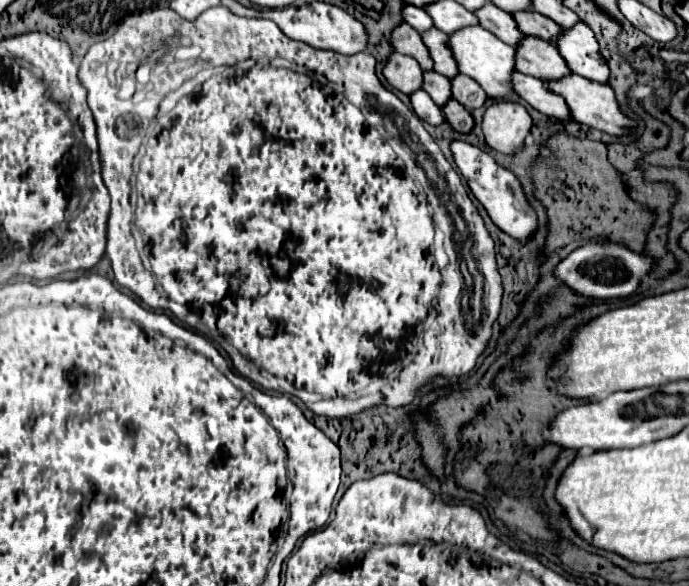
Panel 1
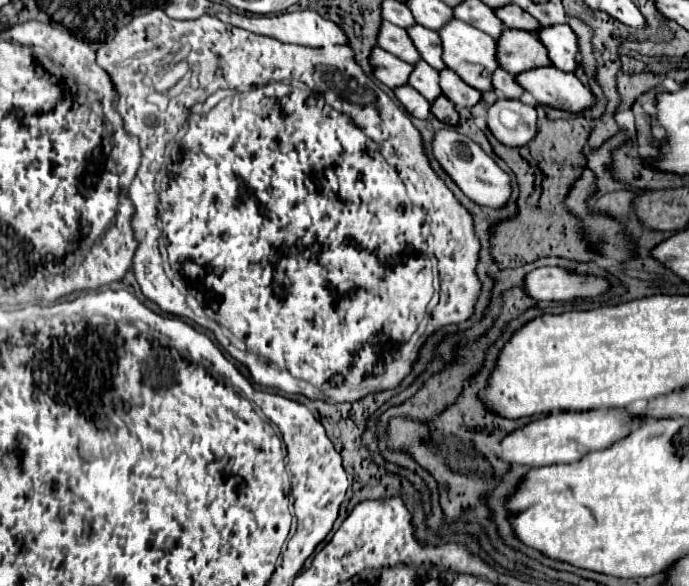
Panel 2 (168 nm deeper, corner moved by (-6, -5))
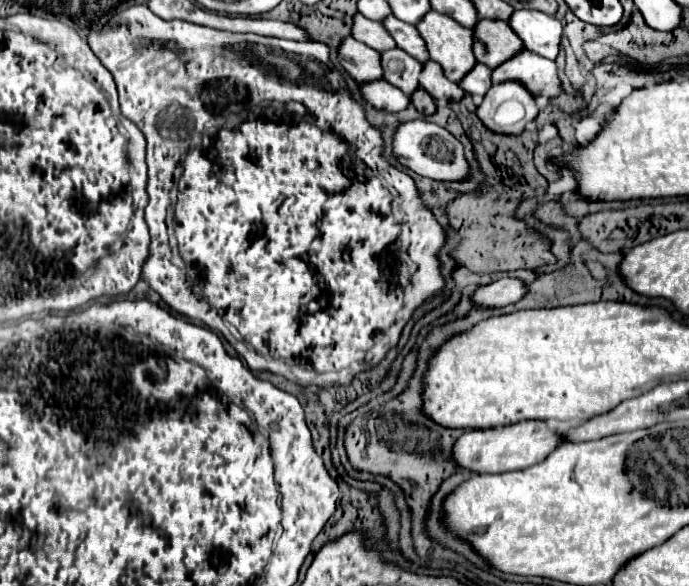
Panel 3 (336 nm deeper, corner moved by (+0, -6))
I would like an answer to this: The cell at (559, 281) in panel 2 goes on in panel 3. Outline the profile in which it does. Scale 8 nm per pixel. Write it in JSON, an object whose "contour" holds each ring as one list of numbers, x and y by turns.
{"contour":[[501,278,497,282,491,282,489,286,477,288,473,298,483,308,495,308,495,306,515,304,525,294,527,294,527,282,519,278]]}

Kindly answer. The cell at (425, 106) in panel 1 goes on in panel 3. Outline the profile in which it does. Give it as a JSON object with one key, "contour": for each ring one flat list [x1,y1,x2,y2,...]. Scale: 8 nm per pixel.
{"contour":[[385,80,363,84,361,86,361,96,367,104,371,104,375,108,381,108,385,112,401,112,411,104,409,96,401,94,401,90,397,90,393,84,385,82]]}

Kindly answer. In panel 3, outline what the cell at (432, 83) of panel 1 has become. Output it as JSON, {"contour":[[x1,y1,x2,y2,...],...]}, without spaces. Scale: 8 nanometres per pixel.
{"contour":[[395,48,395,50,387,50,381,54,381,62,383,62,383,78,387,82,391,82,393,86,397,86,399,90,403,90,405,94,413,94,413,90,419,88,419,74,421,74,421,64,411,58,407,52]]}

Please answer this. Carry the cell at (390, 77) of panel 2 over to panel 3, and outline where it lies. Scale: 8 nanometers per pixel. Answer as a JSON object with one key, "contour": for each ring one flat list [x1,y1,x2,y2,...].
{"contour":[[345,38,339,48,341,64,353,76,357,82,375,82,383,78,383,66,381,66,381,54,355,38]]}

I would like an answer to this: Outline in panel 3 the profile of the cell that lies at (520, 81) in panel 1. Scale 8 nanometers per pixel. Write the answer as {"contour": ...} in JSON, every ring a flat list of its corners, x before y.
{"contour":[[477,64,459,84,467,94,477,94,477,96,485,96,489,86,491,86,491,70,483,64]]}

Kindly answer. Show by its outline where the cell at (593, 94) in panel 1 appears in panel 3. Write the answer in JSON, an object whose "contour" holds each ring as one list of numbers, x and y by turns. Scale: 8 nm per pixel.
{"contour":[[523,50,511,60,497,66,491,78,493,84,521,82,521,86,525,86,533,96,557,98,563,92,555,62,541,58,529,50]]}

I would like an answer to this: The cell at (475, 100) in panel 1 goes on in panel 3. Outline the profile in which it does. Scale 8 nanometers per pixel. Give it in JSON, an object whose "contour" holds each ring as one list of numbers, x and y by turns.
{"contour":[[433,60,423,64,423,72,419,76,421,88,425,88,435,100,445,100,445,102,459,102,465,92,459,88,459,84,449,82,441,70,441,66]]}

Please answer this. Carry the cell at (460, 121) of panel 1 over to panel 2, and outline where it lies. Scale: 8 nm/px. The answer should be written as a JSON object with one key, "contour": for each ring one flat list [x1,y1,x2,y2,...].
{"contour":[[439,95,433,103,431,103,431,113,445,125,451,125,451,127,457,127,459,123,459,115,455,111,455,105,451,105,451,101,447,101,447,97]]}

